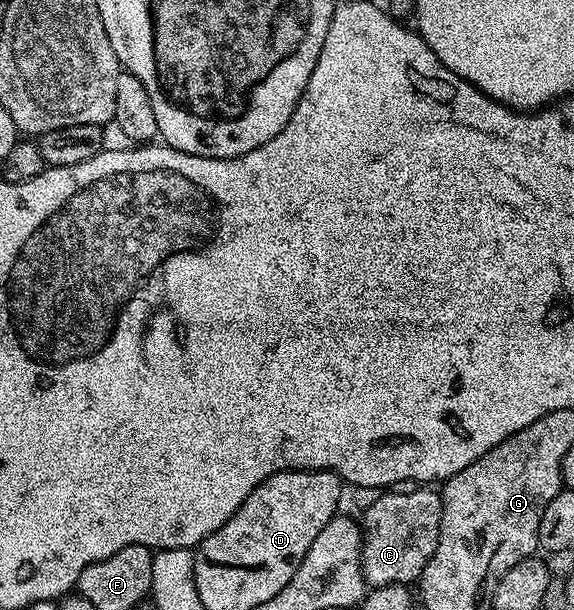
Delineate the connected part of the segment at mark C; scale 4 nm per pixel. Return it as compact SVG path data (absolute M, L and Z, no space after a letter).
M420 487L409 494L403 491L384 491L364 513L362 532L364 552L362 568L369 586L407 585L419 582L426 563L438 547L442 523L442 499L432 487Z

